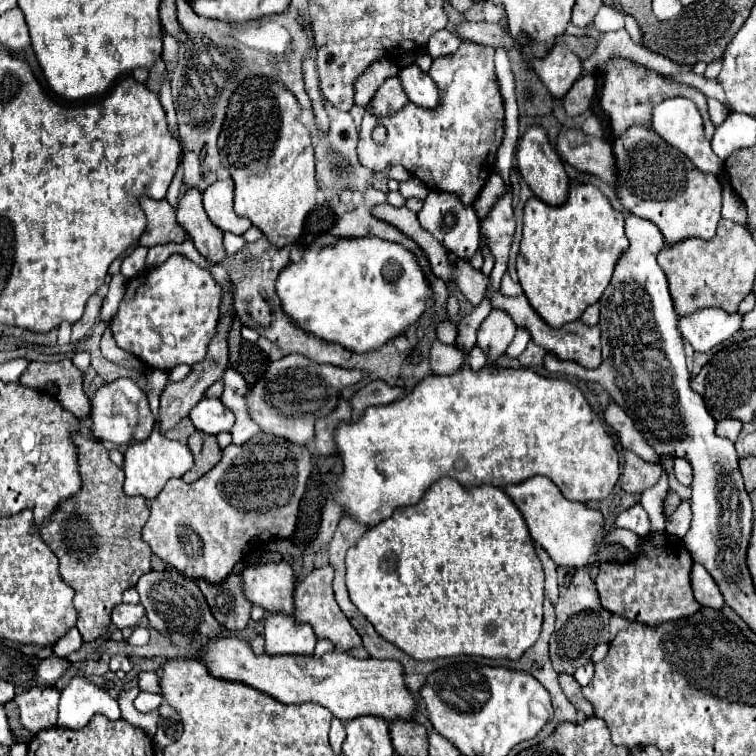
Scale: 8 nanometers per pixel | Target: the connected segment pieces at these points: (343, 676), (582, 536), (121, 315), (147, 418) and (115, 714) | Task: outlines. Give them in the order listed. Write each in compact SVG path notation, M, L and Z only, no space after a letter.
M236 637L210 641L210 645L202 647L200 659L216 677L246 683L282 703L318 703L330 709L332 715L344 723L362 715L376 715L388 723L394 719L416 719L416 699L402 681L402 665L398 661L362 661L342 649L334 649L324 659L270 657L266 653L254 655L250 645Z
M532 477L518 485L508 485L504 487L504 491L510 495L510 499L516 503L522 517L526 519L532 539L540 543L548 551L552 561L560 567L586 567L596 551L620 545L606 541L608 533L604 531L604 517L598 509L590 509L584 503L572 503L564 499L560 489L548 477Z
M174 253L160 267L148 269L128 281L126 295L112 319L116 343L134 353L146 367L170 371L180 363L200 363L216 335L220 287L214 277L192 263L188 257Z
M126 377L106 383L96 391L96 395L92 397L90 419L92 419L90 429L94 431L94 437L112 441L116 445L122 445L122 443L130 445L130 443L148 439L154 427L154 415L150 411L144 391L132 379L126 379Z
M74 677L68 687L62 689L58 727L84 729L96 713L102 713L112 721L122 717L116 699L112 699L106 689L90 685L82 677Z

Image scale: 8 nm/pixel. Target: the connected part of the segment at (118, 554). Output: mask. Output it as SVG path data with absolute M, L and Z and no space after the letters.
M80 433L74 435L74 441L78 445L82 491L78 497L58 505L52 519L42 529L42 539L54 555L58 555L60 575L76 591L76 627L82 641L88 643L108 633L110 613L122 601L122 593L150 571L152 551L140 537L150 509L144 497L124 495L124 471L108 459L108 451L100 441L90 441Z

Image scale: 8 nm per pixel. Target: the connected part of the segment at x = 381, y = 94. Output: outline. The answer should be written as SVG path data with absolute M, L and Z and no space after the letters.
M392 77L380 85L380 89L372 97L372 107L378 115L386 117L400 109L404 109L410 103L408 95L404 93L404 87L398 77Z

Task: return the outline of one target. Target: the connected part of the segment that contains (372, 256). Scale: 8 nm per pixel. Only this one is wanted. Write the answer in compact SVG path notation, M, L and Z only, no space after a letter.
M380 237L338 239L334 245L308 249L298 263L290 263L282 269L276 281L276 293L284 313L294 319L300 329L356 353L378 351L388 341L402 335L410 325L418 323L426 309L434 307L432 287L416 255L402 243L384 241Z

